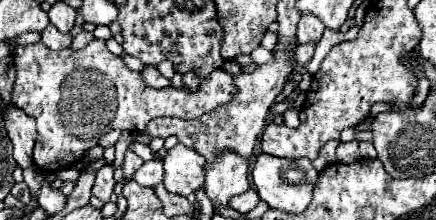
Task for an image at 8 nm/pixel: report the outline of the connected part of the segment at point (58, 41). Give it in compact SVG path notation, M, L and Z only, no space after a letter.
M48 25L48 27L44 29L44 33L42 33L42 43L44 43L48 49L60 51L60 49L70 47L70 43L72 43L72 35L60 33L54 25Z

